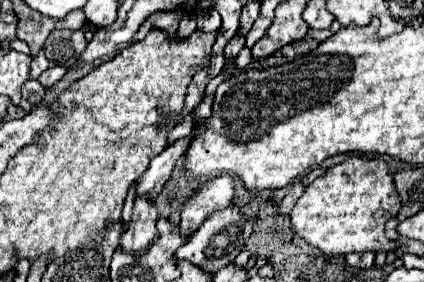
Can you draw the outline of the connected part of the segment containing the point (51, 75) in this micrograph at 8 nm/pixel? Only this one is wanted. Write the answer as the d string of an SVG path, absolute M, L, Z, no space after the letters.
M50 66L46 72L42 72L42 76L38 78L38 82L40 82L44 88L50 88L50 86L54 86L64 74L66 74L66 68L64 68L64 66Z

